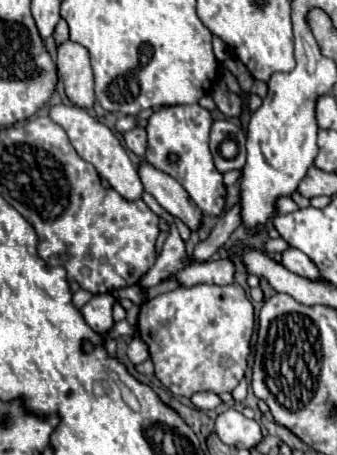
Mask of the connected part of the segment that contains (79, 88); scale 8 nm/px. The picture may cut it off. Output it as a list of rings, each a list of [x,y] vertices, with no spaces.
[[[70,40],[64,42],[58,48],[58,72],[70,102],[74,102],[80,108],[92,108],[96,102],[96,94],[86,48]]]

